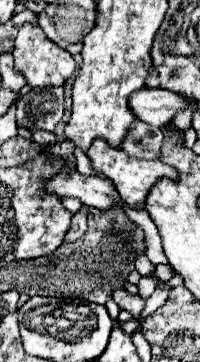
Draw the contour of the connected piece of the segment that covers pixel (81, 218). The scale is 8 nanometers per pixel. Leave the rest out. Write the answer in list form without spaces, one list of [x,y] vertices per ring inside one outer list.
[[[81,206],[81,210],[73,216],[71,230],[69,230],[67,236],[65,236],[65,242],[73,242],[73,240],[77,240],[81,234],[85,234],[85,230],[87,230],[87,212],[89,212],[89,208],[87,208],[87,206]]]

